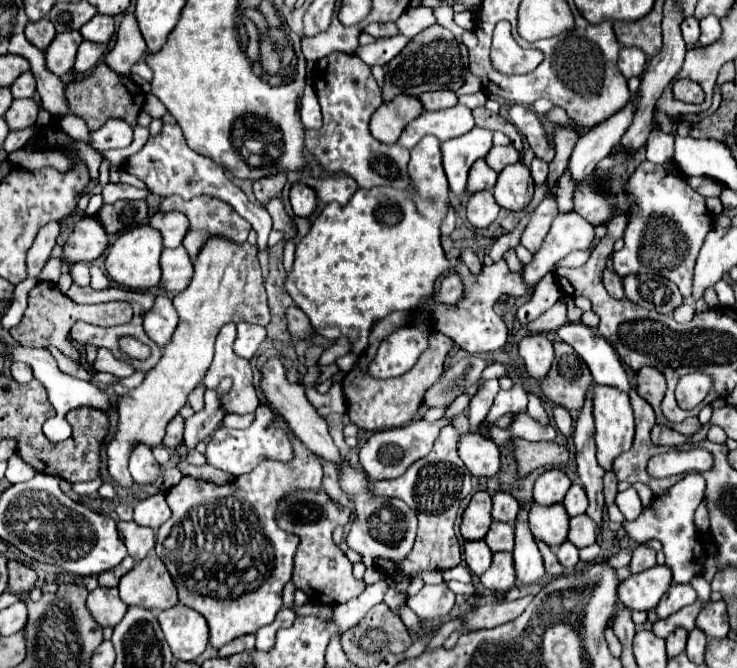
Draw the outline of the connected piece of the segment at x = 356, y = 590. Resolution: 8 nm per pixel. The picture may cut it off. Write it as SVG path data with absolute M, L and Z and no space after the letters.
M294 490L278 502L278 526L284 532L294 532L300 538L300 546L294 558L292 582L296 588L304 590L308 602L312 604L344 604L346 600L358 596L366 588L364 580L352 576L352 564L344 552L336 546L332 534L338 526L346 526L350 520L350 510L334 502L324 490Z

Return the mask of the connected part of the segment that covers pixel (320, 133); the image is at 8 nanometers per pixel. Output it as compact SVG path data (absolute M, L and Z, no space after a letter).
M332 52L322 76L315 80L316 96L320 102L324 124L318 130L304 130L304 148L316 158L322 170L332 174L344 172L352 176L360 188L374 188L396 182L396 188L410 188L406 164L410 152L400 144L382 144L370 130L368 122L372 112L384 104L382 92L372 78L370 66L354 54Z

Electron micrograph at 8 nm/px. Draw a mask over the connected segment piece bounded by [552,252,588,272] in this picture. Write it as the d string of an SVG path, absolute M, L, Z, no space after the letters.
M570 252L566 258L562 258L562 260L552 268L552 272L556 272L558 266L582 266L586 260L588 260L586 252Z

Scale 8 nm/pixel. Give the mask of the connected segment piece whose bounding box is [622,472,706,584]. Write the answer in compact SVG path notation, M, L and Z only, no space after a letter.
M690 472L682 480L678 480L674 486L670 486L666 492L654 494L650 506L644 506L636 520L622 522L626 536L628 538L638 536L638 538L632 538L638 544L642 544L650 538L656 538L662 542L662 552L666 556L666 564L670 566L670 570L674 574L676 584L688 584L694 576L700 576L704 570L706 554L704 554L702 542L698 542L700 536L694 526L694 512L704 498L704 488L706 488L704 478L698 472Z

